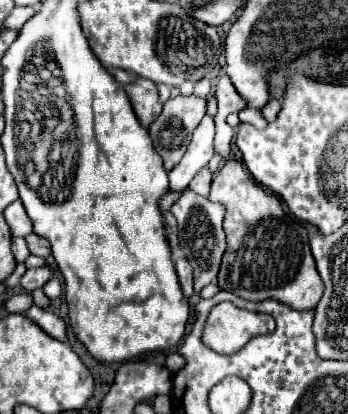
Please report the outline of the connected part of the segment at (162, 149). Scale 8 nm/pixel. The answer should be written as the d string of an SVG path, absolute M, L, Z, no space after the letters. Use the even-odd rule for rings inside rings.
M177 96L167 100L159 118L149 126L153 146L169 172L185 154L193 130L199 126L207 108L205 98ZM173 136L173 138L171 138Z

